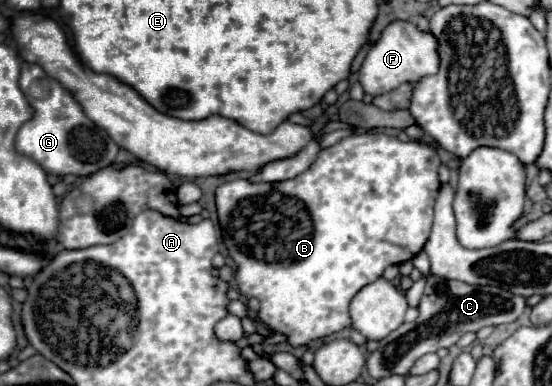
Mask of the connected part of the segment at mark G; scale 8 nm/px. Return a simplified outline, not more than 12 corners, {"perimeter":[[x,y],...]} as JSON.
{"perimeter":[[38,64],[20,88],[36,110],[16,150],[48,174],[84,178],[118,144]]}

